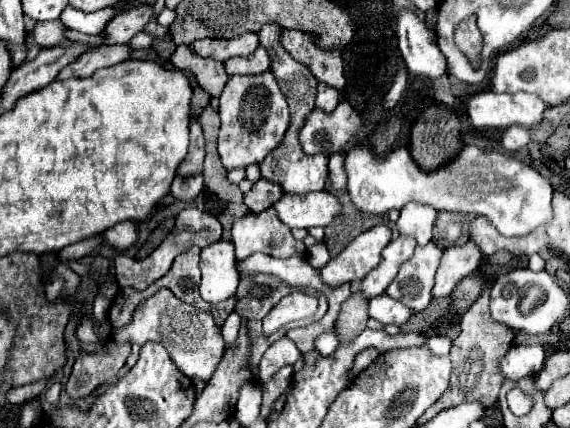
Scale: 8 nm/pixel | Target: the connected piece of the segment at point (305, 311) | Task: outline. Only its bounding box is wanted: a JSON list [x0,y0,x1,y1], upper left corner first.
[262,290,317,337]

